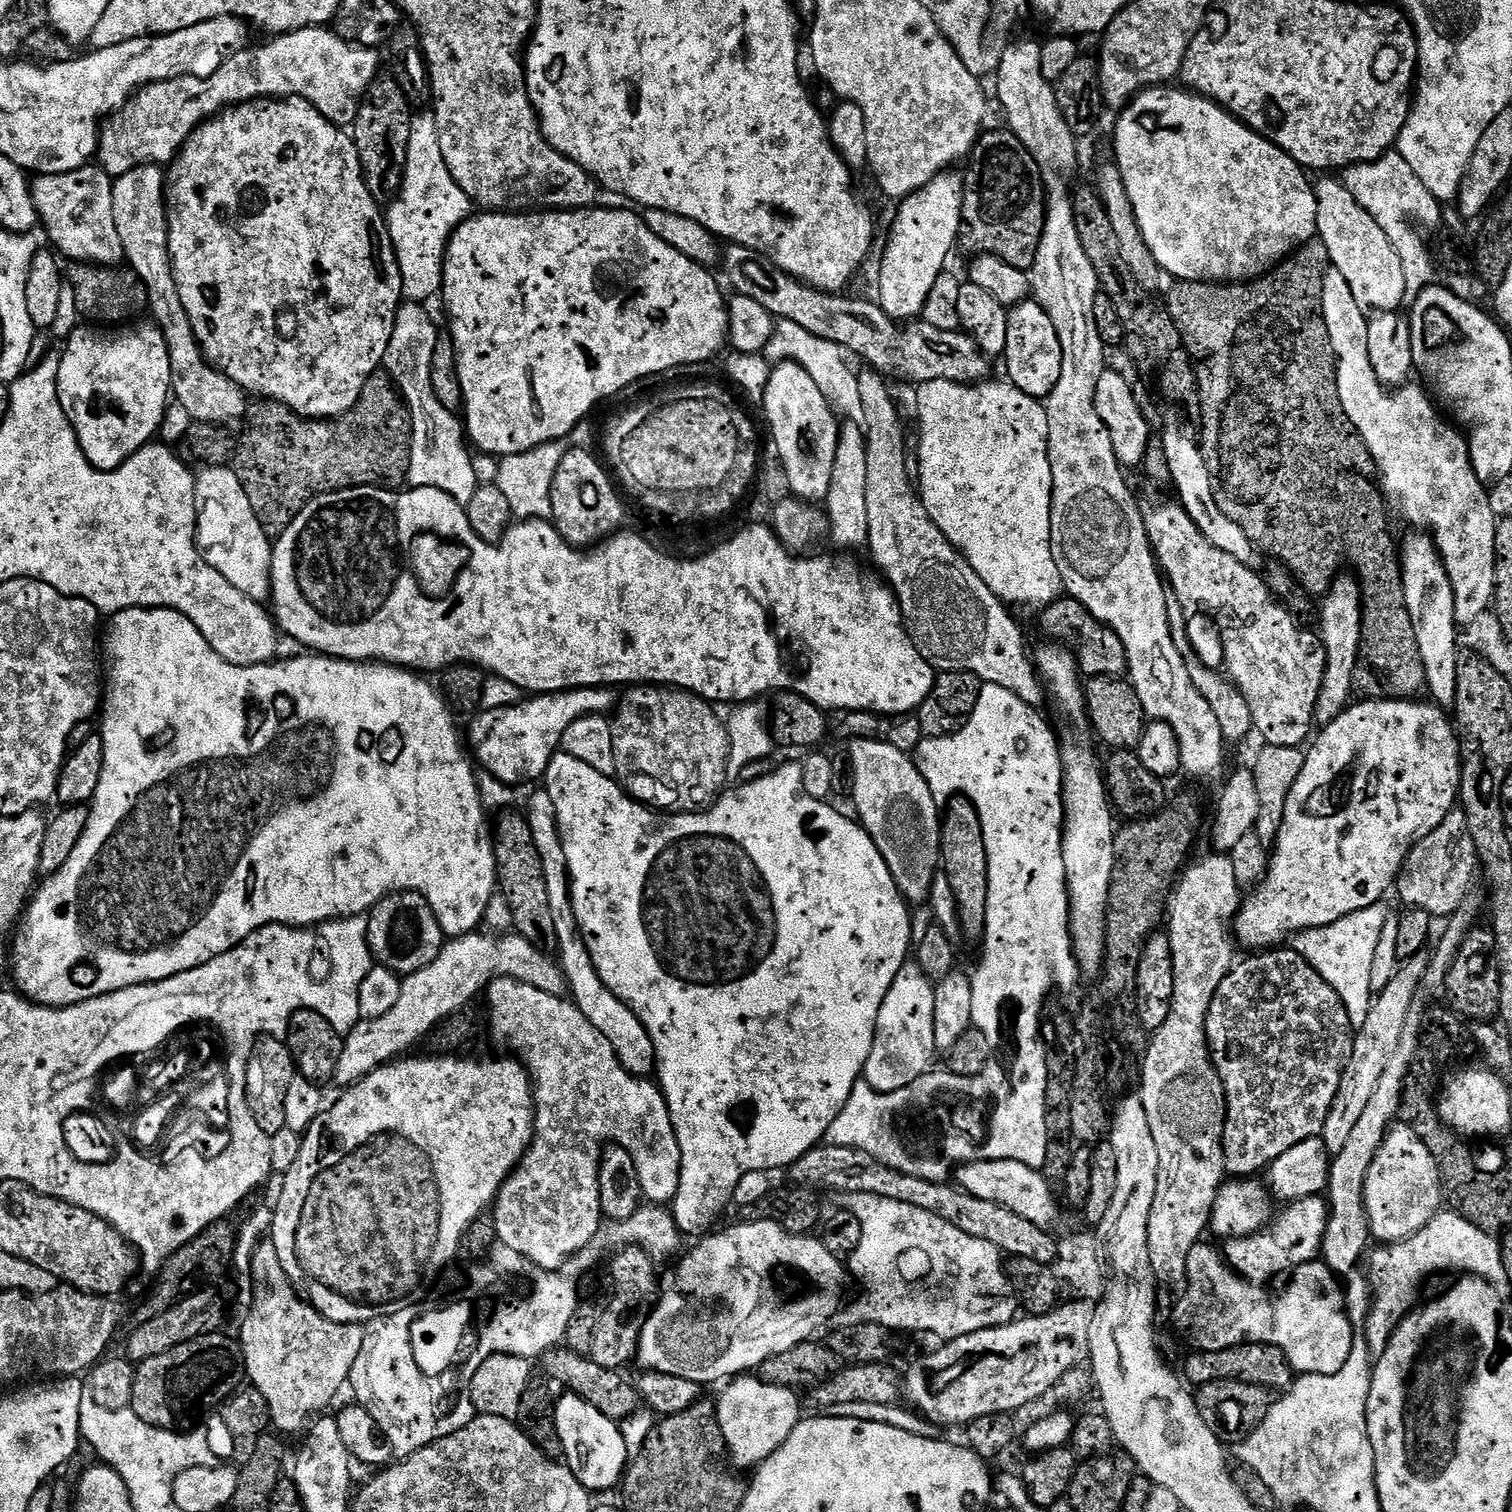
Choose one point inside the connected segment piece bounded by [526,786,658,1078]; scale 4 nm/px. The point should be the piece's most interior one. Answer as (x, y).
(611, 1017)

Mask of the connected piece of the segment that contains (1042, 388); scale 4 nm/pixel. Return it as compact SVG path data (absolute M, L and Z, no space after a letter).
M1035 299L1023 300L1021 304L1008 312L1006 322L1006 350L1002 357L1002 363L1008 367L1007 379L1022 394L1033 396L1035 400L1043 401L1058 386L1058 378L1062 378L1062 342L1058 342L1058 330L1054 330L1054 322L1050 322L1050 314Z

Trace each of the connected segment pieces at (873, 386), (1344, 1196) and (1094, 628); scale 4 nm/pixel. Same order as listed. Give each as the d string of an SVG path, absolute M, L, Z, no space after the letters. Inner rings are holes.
M875 370L858 375L858 391L865 420L862 423L866 442L866 522L868 523L867 551L872 551L875 571L886 581L896 596L904 628L914 642L918 654L937 673L969 672L984 684L997 684L1010 690L1022 704L1036 706L1046 700L1046 685L1040 679L1030 648L1024 645L1024 632L1016 625L1004 601L1000 600L978 578L974 566L934 526L926 506L920 500L917 485L908 477L908 456L904 453L904 428L896 414L896 406L888 393L885 377Z
M1469 894L1458 906L1458 910L1447 917L1444 933L1436 944L1436 953L1428 960L1428 969L1424 971L1424 979L1420 981L1420 989L1416 991L1414 1002L1410 1006L1410 1014L1406 1018L1406 1026L1402 1030L1402 1038L1398 1038L1398 1050L1390 1054L1390 1059L1380 1077L1366 1109L1355 1127L1352 1129L1344 1147L1329 1165L1328 1186L1326 1196L1329 1201L1329 1215L1326 1234L1323 1236L1321 1257L1331 1271L1338 1276L1350 1273L1361 1258L1368 1242L1371 1241L1370 1224L1365 1210L1364 1184L1367 1173L1376 1156L1389 1126L1399 1115L1403 1084L1409 1070L1409 1064L1420 1045L1420 1033L1425 1031L1424 1015L1428 1012L1428 999L1444 988L1444 980L1448 976L1450 966L1458 954L1464 941L1468 939L1468 931L1477 927L1480 907L1486 904L1480 896Z
M1071 598L1053 600L1051 604L1043 605L1040 616L1040 628L1048 635L1049 641L1063 646L1071 652L1080 667L1080 675L1084 678L1094 676L1123 677L1128 671L1128 659L1126 650L1122 646L1122 640L1114 630L1107 628L1098 618L1094 618L1082 602Z

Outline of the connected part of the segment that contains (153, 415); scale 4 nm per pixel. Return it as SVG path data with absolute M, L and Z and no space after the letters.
M136 322L131 326L120 326L113 330L108 326L84 326L88 328L76 328L68 336L68 345L65 346L64 352L59 353L60 369L58 370L58 378L56 385L58 386L58 398L62 410L66 414L66 418L70 422L70 426L76 432L78 442L82 446L82 450L86 454L86 458L95 468L100 468L104 472L114 472L127 462L137 450L144 447L153 439L152 436L160 428L160 423L164 420L164 411L168 408L168 400L170 404L170 393L172 391L172 371L170 370L170 354L166 350L166 338L160 332L159 327L155 323L140 324L144 322Z

